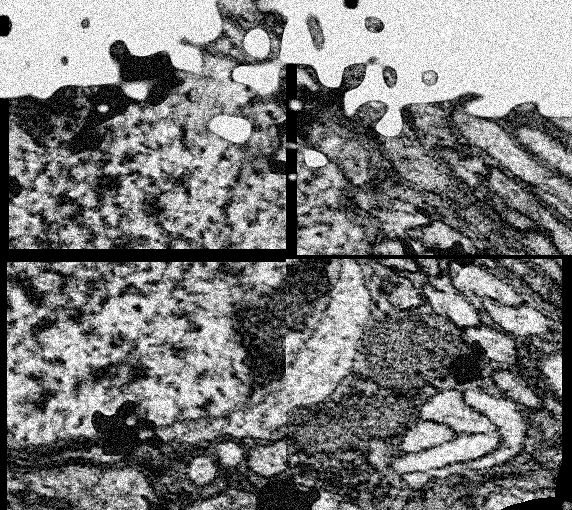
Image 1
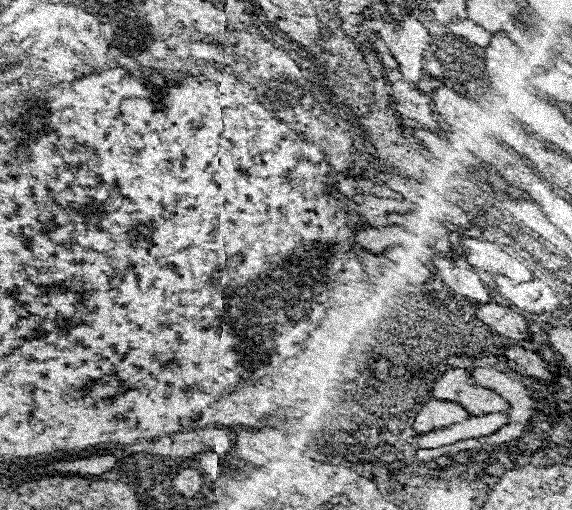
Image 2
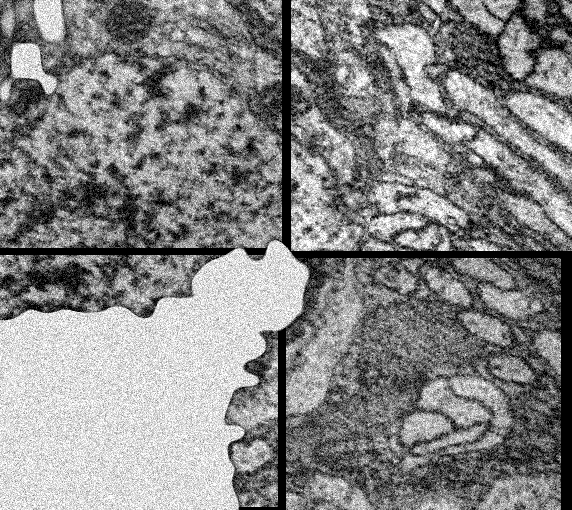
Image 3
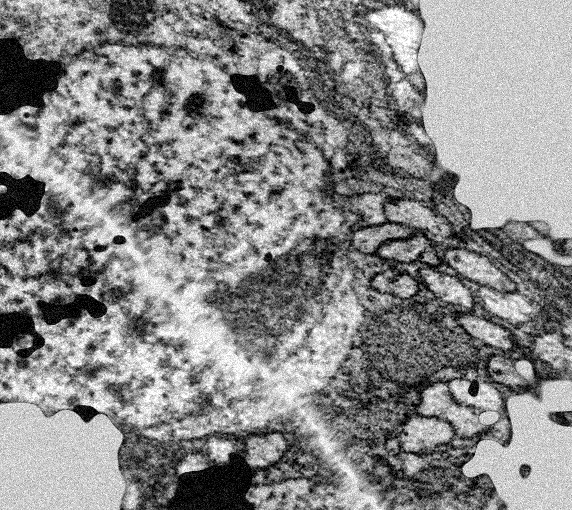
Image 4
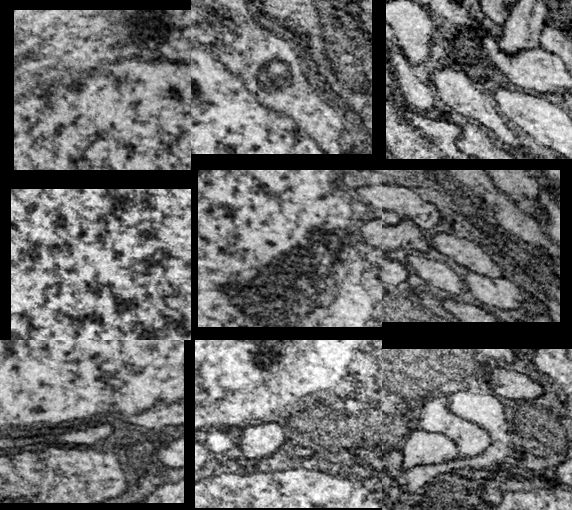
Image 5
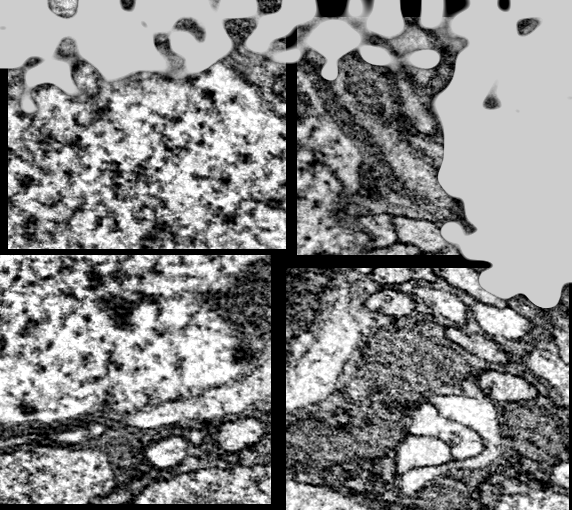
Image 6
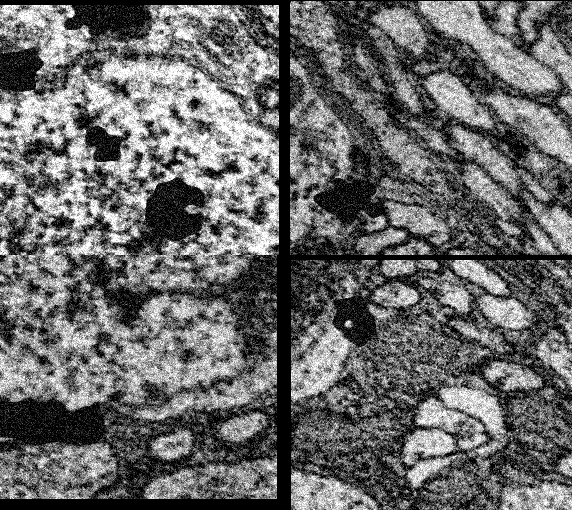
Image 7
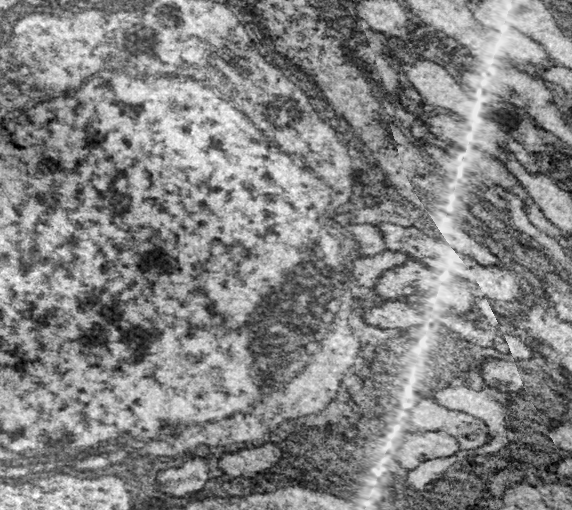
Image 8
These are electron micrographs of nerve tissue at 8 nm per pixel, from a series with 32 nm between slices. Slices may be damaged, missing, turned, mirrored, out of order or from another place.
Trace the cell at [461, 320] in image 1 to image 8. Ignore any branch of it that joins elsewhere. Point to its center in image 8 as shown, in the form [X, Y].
[460, 298]

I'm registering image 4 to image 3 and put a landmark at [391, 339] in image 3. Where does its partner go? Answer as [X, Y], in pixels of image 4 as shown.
[395, 344]

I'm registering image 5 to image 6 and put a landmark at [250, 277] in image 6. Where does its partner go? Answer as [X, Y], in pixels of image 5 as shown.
[273, 269]

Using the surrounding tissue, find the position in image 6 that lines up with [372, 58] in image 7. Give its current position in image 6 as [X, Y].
[379, 73]

